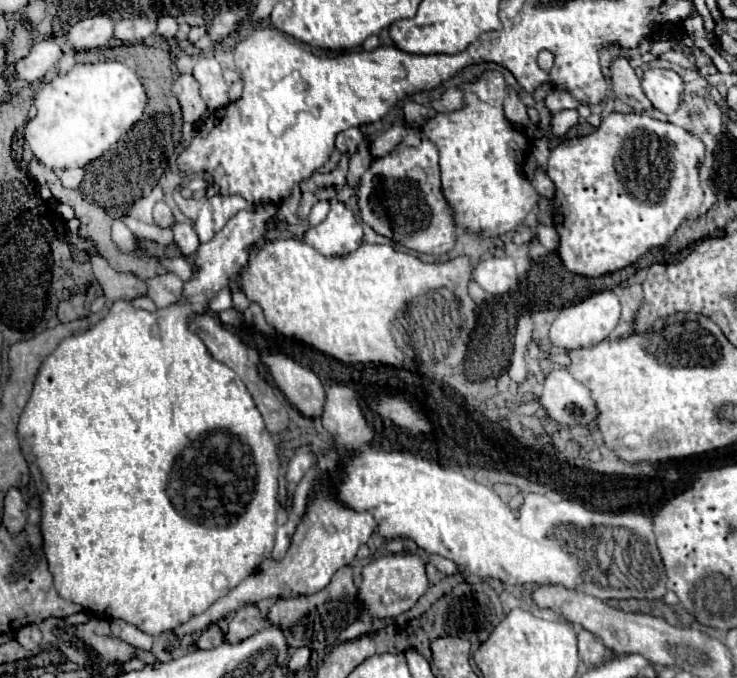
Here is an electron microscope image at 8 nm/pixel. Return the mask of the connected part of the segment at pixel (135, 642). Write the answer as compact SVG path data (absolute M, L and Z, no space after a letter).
M110 620L110 632L112 632L112 636L118 636L122 642L126 642L134 648L142 648L142 650L152 648L152 638L124 620Z

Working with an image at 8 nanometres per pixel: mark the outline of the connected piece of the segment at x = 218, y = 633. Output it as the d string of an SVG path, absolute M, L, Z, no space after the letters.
M210 624L194 642L192 646L198 648L198 650L210 650L210 648L216 648L224 642L224 634L222 630L218 628L218 624Z

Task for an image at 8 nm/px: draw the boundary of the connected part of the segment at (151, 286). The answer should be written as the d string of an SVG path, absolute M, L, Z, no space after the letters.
M176 274L154 276L146 280L146 284L148 284L148 296L156 302L158 308L166 308L172 302L180 300L182 296L182 280Z

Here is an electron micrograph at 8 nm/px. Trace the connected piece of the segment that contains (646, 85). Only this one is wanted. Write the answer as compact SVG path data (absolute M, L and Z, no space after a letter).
M646 70L642 76L642 88L652 100L654 108L664 114L676 112L684 102L684 80L674 70Z

